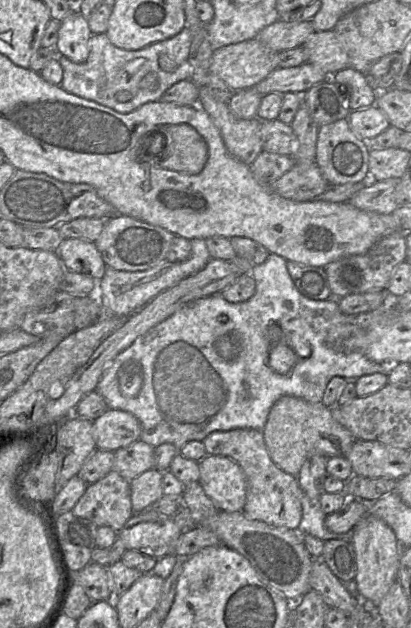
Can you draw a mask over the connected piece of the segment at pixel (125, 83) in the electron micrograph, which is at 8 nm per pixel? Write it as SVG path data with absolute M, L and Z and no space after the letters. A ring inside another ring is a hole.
M184 27L171 38L150 44L139 50L125 50L114 46L106 33L92 34L88 40L89 54L82 63L70 61L64 55L56 55L62 68L60 86L67 92L95 101L119 113L128 113L143 104L161 100L164 92L175 83L191 79L192 66L188 61L191 46L191 31ZM166 54L177 64L174 72L165 72L159 65L159 58ZM148 73L156 74L158 87L144 90L139 87L141 79Z

